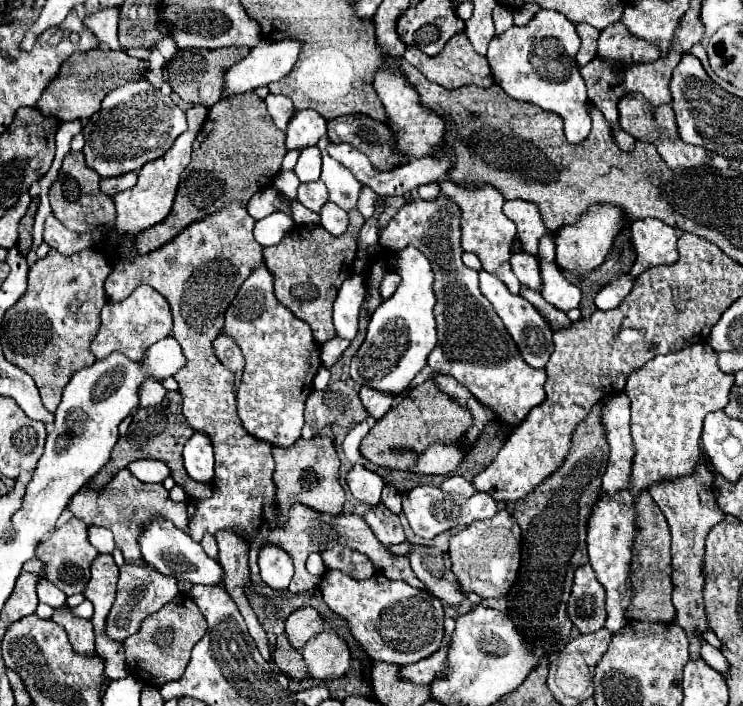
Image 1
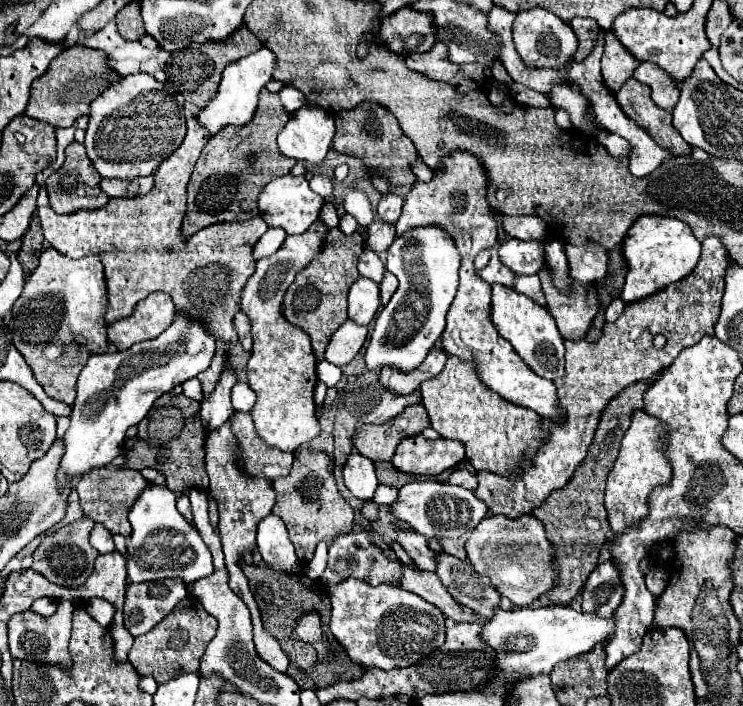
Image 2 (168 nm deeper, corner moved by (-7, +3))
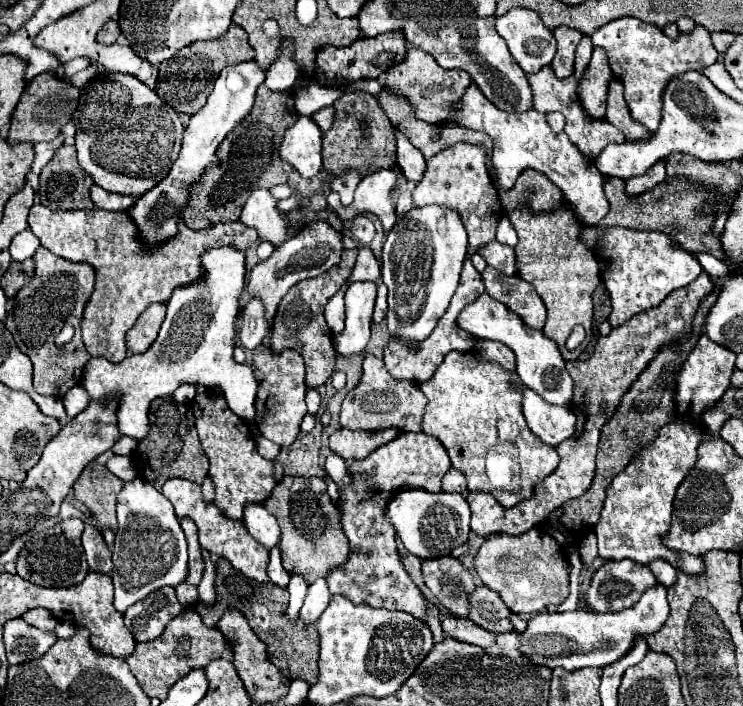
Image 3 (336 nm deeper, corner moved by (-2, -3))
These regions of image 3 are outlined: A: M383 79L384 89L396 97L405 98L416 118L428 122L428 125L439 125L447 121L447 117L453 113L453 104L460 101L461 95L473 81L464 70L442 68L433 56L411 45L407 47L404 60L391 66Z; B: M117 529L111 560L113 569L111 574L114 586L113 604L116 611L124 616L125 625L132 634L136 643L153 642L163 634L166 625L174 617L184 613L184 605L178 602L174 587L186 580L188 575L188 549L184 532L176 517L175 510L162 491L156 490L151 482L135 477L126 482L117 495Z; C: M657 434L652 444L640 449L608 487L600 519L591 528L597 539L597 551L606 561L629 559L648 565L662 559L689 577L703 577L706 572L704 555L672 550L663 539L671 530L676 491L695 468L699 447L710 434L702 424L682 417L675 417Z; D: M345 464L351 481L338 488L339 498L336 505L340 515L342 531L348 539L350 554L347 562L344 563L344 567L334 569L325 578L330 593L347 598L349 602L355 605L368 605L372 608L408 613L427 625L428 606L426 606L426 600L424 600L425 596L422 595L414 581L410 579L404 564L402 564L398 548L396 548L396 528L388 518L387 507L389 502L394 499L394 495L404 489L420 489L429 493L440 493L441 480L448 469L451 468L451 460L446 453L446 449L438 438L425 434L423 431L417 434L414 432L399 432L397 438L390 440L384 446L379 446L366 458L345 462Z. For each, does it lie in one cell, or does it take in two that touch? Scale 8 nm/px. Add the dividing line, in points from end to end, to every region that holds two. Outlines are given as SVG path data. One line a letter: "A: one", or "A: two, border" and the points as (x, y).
A: one
B: two, border (173, 587), (163, 585), (155, 589), (145, 597), (132, 603), (123, 615)
C: one
D: one

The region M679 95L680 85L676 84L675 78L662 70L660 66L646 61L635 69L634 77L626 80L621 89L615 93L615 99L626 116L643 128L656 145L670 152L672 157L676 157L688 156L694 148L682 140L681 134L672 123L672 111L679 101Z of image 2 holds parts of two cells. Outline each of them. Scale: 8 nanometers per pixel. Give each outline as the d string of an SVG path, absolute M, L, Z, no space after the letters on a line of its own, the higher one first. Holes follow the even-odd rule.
M646 61L635 69L634 78L651 88L654 102L659 107L673 111L680 95L680 85L676 84L673 76L662 70L660 66Z
M629 78L615 93L622 111L637 126L643 128L656 145L670 152L672 157L690 155L694 146L682 140L672 123L672 111L665 110L654 102L652 90L646 84Z

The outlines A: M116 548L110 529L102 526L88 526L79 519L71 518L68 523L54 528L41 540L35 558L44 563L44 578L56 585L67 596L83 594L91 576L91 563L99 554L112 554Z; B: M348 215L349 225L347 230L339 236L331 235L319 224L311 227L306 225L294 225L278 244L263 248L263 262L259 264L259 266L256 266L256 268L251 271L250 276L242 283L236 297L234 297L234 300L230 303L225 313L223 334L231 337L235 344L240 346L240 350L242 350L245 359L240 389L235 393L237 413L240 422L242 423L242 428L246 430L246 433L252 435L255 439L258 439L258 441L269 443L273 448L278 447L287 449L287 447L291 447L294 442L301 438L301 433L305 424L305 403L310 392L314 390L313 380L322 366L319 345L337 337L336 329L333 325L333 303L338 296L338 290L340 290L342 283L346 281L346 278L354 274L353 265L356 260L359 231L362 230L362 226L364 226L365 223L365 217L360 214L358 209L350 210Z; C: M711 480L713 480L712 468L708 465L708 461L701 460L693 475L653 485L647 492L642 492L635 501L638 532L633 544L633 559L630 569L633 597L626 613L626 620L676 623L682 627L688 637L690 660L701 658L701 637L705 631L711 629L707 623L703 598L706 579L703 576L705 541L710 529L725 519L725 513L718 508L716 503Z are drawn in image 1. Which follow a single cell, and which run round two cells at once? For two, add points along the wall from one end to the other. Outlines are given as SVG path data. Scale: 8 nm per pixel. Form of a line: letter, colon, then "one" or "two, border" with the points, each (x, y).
A: two, border (89, 526), (87, 528), (89, 542), (99, 553)
B: two, border (263, 261), (271, 274), (274, 296), (307, 324), (313, 340), (318, 345)
C: two, border (648, 490), (669, 529), (670, 582), (672, 584), (670, 597), (674, 607), (673, 621)

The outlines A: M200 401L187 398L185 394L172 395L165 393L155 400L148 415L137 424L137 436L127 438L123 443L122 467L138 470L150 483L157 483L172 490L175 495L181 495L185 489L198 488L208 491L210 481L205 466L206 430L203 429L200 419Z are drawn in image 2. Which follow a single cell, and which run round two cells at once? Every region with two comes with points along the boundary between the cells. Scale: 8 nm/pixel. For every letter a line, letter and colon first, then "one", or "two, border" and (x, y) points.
A: two, border (140, 471), (145, 466), (155, 467), (165, 477), (166, 486)

